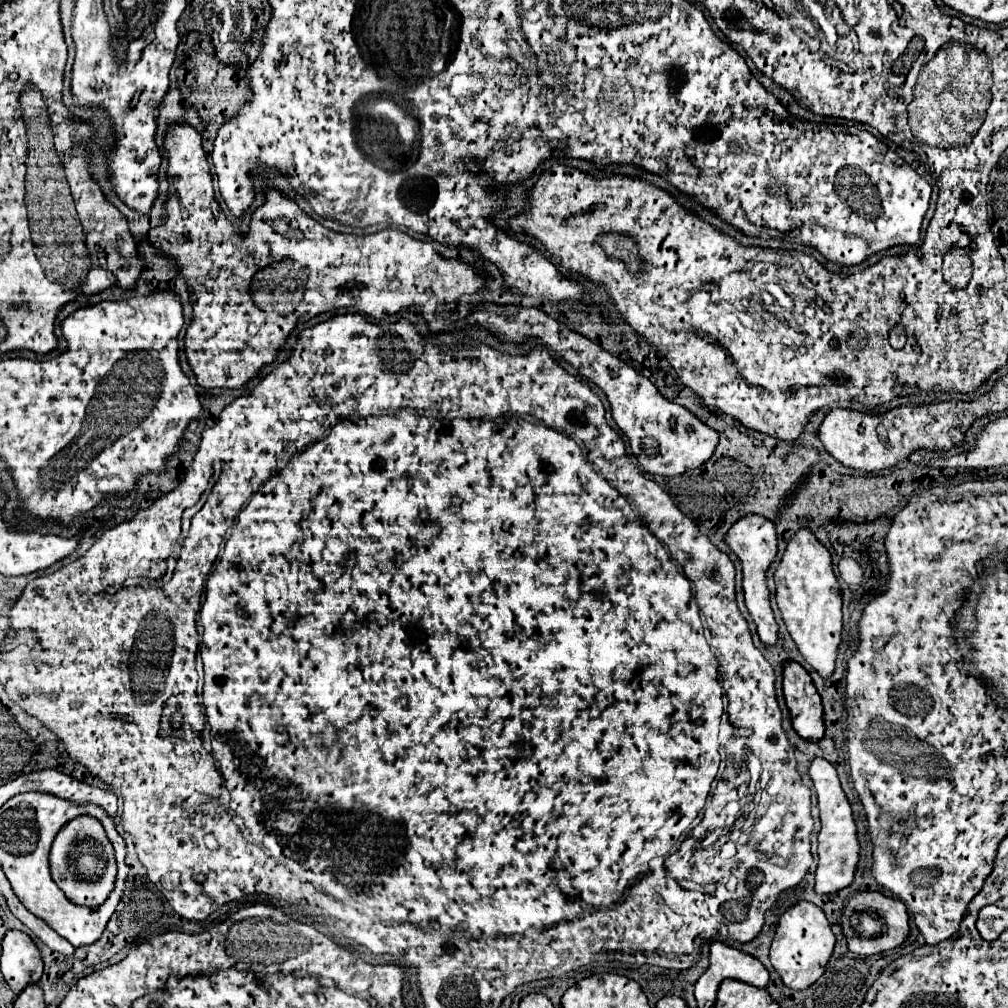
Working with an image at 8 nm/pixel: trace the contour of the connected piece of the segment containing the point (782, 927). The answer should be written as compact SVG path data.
M803 900L793 904L785 914L781 914L773 944L771 944L769 960L785 986L793 990L803 990L813 982L817 982L819 976L825 972L825 966L833 954L833 948L835 948L835 934L831 932L831 926L823 910Z

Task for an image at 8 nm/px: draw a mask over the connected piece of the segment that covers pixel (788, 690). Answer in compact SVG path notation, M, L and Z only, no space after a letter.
M797 662L783 664L783 692L791 712L791 722L801 738L823 736L823 708L821 698L807 670Z

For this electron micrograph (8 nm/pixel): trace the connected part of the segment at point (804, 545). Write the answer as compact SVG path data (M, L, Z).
M807 526L799 528L787 542L787 548L775 570L775 584L777 606L799 652L823 678L831 676L835 670L837 648L841 644L843 630L841 590L831 570L831 554Z

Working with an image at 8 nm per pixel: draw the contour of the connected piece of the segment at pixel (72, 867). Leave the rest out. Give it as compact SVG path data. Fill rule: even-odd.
M87 814L69 820L55 838L55 848L51 852L51 870L53 870L53 882L57 882L57 886L69 898L69 902L87 906L91 910L99 908L113 892L115 878L117 878L113 844L107 838L103 824L97 818L91 818ZM87 882L93 882L95 886L87 888L85 886Z

